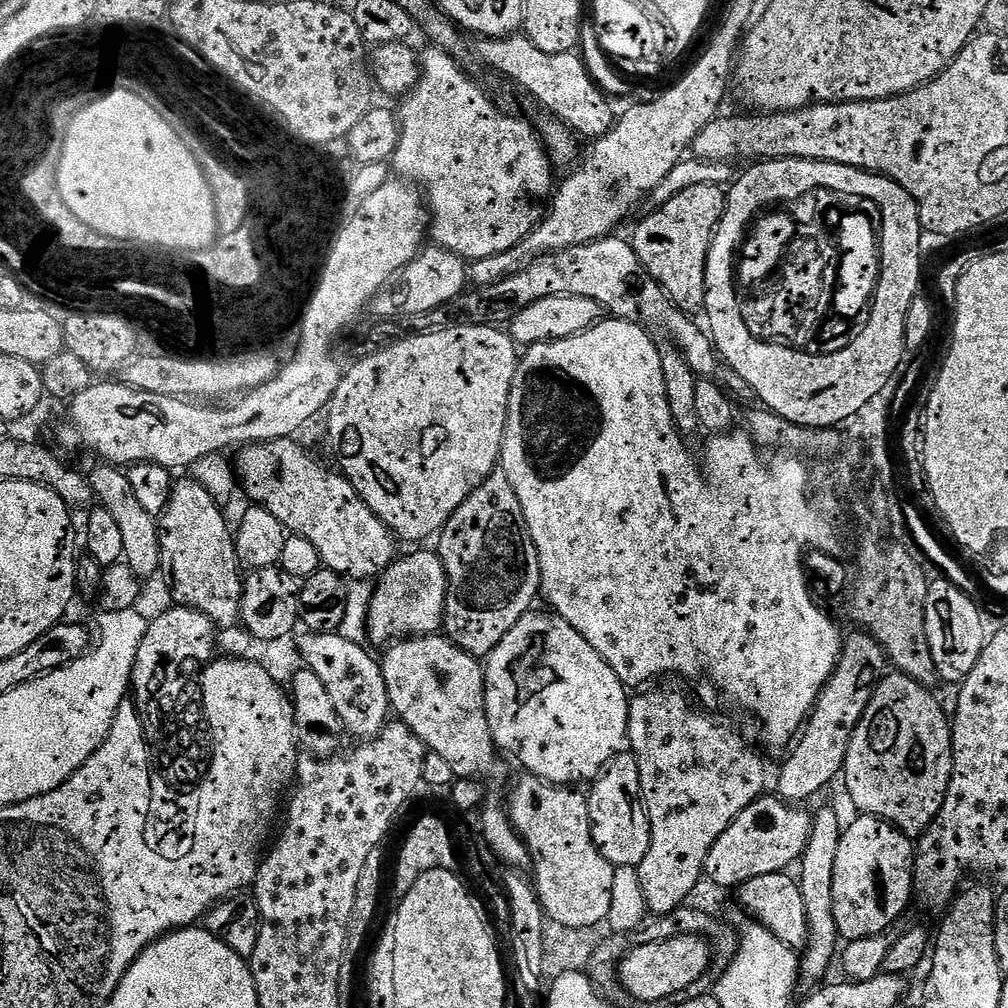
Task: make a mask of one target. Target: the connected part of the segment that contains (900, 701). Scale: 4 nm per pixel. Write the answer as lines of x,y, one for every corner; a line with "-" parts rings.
885,675
877,684
860,725
854,730
842,773
842,783
848,787
848,796
857,813
886,820
912,838
919,837
935,824
948,783
954,776
950,720
944,717
939,702
928,692
931,691
925,685
906,675

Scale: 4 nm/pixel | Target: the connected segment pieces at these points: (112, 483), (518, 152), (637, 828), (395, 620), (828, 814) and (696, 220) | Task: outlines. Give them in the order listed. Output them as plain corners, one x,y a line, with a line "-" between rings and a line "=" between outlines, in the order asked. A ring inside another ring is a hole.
103,462
97,463
97,468
90,473
91,490
95,499
118,522
118,530
122,530
122,546
124,547
123,563
135,576
147,578
161,571
160,567
160,530
157,517
146,514
134,495
134,486
128,481
127,475
119,467
=
435,46
429,47
429,52
422,56
422,75
418,85
411,91
410,95
403,101
404,104
398,109
400,124
400,141
397,150
391,158
390,164
394,169
396,167
397,177
411,182
422,189
426,197
427,207
430,209
430,236
432,236
439,247
456,253
457,256
468,262
477,260
489,260
491,256
497,256
503,252
509,252
524,243
529,234
531,234
536,225
540,223
546,212
546,205
554,192
554,183
552,184
552,172
554,165
552,159
548,157
548,150
544,146
541,133
528,120
523,120
520,116
511,116
508,112
503,112
466,73
460,69
461,61
457,57
451,56
448,52
443,52
441,48
=
625,750
619,756
615,756
608,763
608,767
596,777
591,788
592,792
587,793
587,798
590,822
592,823
592,837
596,843
596,849
600,851
602,858
609,860
616,868
639,869
641,862
644,861
650,850
652,823
648,817
648,806
644,802
644,791
642,790
635,755
631,751
=
435,551
416,552
405,560
397,559
376,586
376,593
370,596
368,605
367,639
372,644
391,646
402,640
441,631
444,605
448,602
448,575
-
430,600
432,604
428,604
=
824,808
820,813
817,811
812,820
812,834
808,839
808,846
798,864
799,868
801,867
800,872
798,871
798,883
808,919
808,944
802,949
800,961
800,975
805,985
819,985
825,979
823,976
827,974
828,967
834,964
838,956
838,933
832,909
832,879
841,831
840,816
834,809
=
719,184
690,186
670,202
650,212
650,216
630,236
632,249
638,254
644,269
664,288
665,294
682,312
700,314
706,298
706,258
712,245
712,235
724,213
726,192

